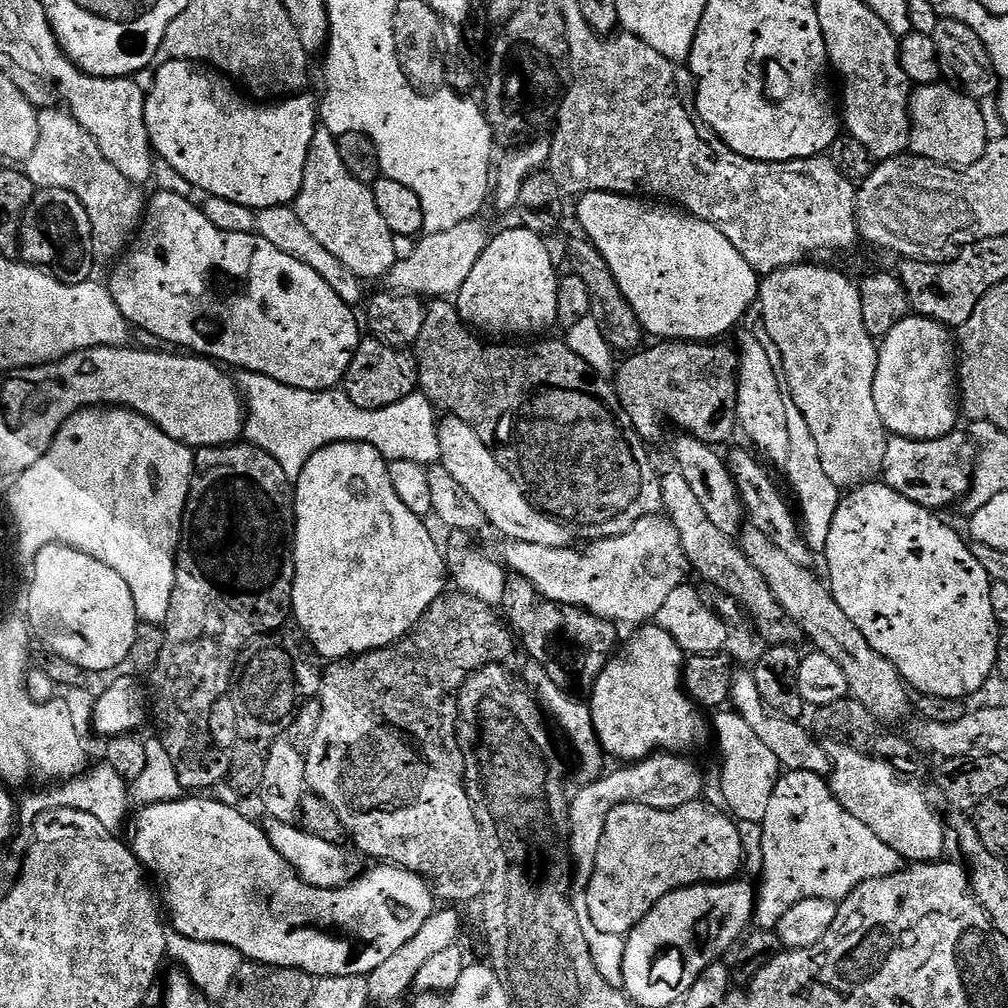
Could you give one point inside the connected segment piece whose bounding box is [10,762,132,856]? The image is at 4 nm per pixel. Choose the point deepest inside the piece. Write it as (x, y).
(102, 792)

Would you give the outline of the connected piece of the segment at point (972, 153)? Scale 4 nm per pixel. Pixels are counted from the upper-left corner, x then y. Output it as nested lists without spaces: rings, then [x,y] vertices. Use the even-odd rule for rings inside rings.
[[[948,82],[919,85],[912,93],[912,126],[909,151],[936,164],[969,168],[988,151],[986,123],[981,105]]]

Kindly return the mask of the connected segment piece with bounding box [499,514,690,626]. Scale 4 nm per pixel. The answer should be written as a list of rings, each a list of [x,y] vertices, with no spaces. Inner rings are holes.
[[[657,514],[642,518],[626,534],[593,540],[585,552],[579,552],[576,546],[555,548],[554,546],[534,546],[530,542],[518,542],[505,539],[500,548],[499,559],[509,573],[521,576],[530,581],[547,600],[559,604],[569,604],[575,608],[584,608],[598,618],[610,620],[617,626],[632,624],[631,626],[644,626],[649,623],[662,610],[666,598],[674,594],[678,585],[685,583],[690,565],[680,531],[667,515]]]

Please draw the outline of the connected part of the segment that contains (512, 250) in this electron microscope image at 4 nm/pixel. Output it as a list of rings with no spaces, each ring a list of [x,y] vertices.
[[[515,227],[489,239],[482,258],[470,270],[470,278],[462,282],[454,297],[456,310],[469,328],[480,334],[493,332],[496,338],[532,338],[558,324],[560,281],[552,252],[544,241],[547,239],[529,228]]]

